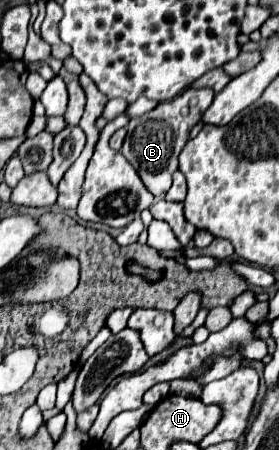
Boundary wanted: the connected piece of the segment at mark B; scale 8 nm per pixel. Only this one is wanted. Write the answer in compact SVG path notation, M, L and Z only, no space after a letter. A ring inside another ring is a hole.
M187 88L177 98L161 102L155 110L147 112L139 118L131 118L121 152L131 162L131 166L137 170L143 184L147 186L147 190L151 190L151 194L155 198L161 198L169 190L171 176L177 170L179 152L187 144L189 132L199 122L203 110L207 110L207 106L213 102L213 94L215 92L207 90L207 88L203 88L203 90Z

